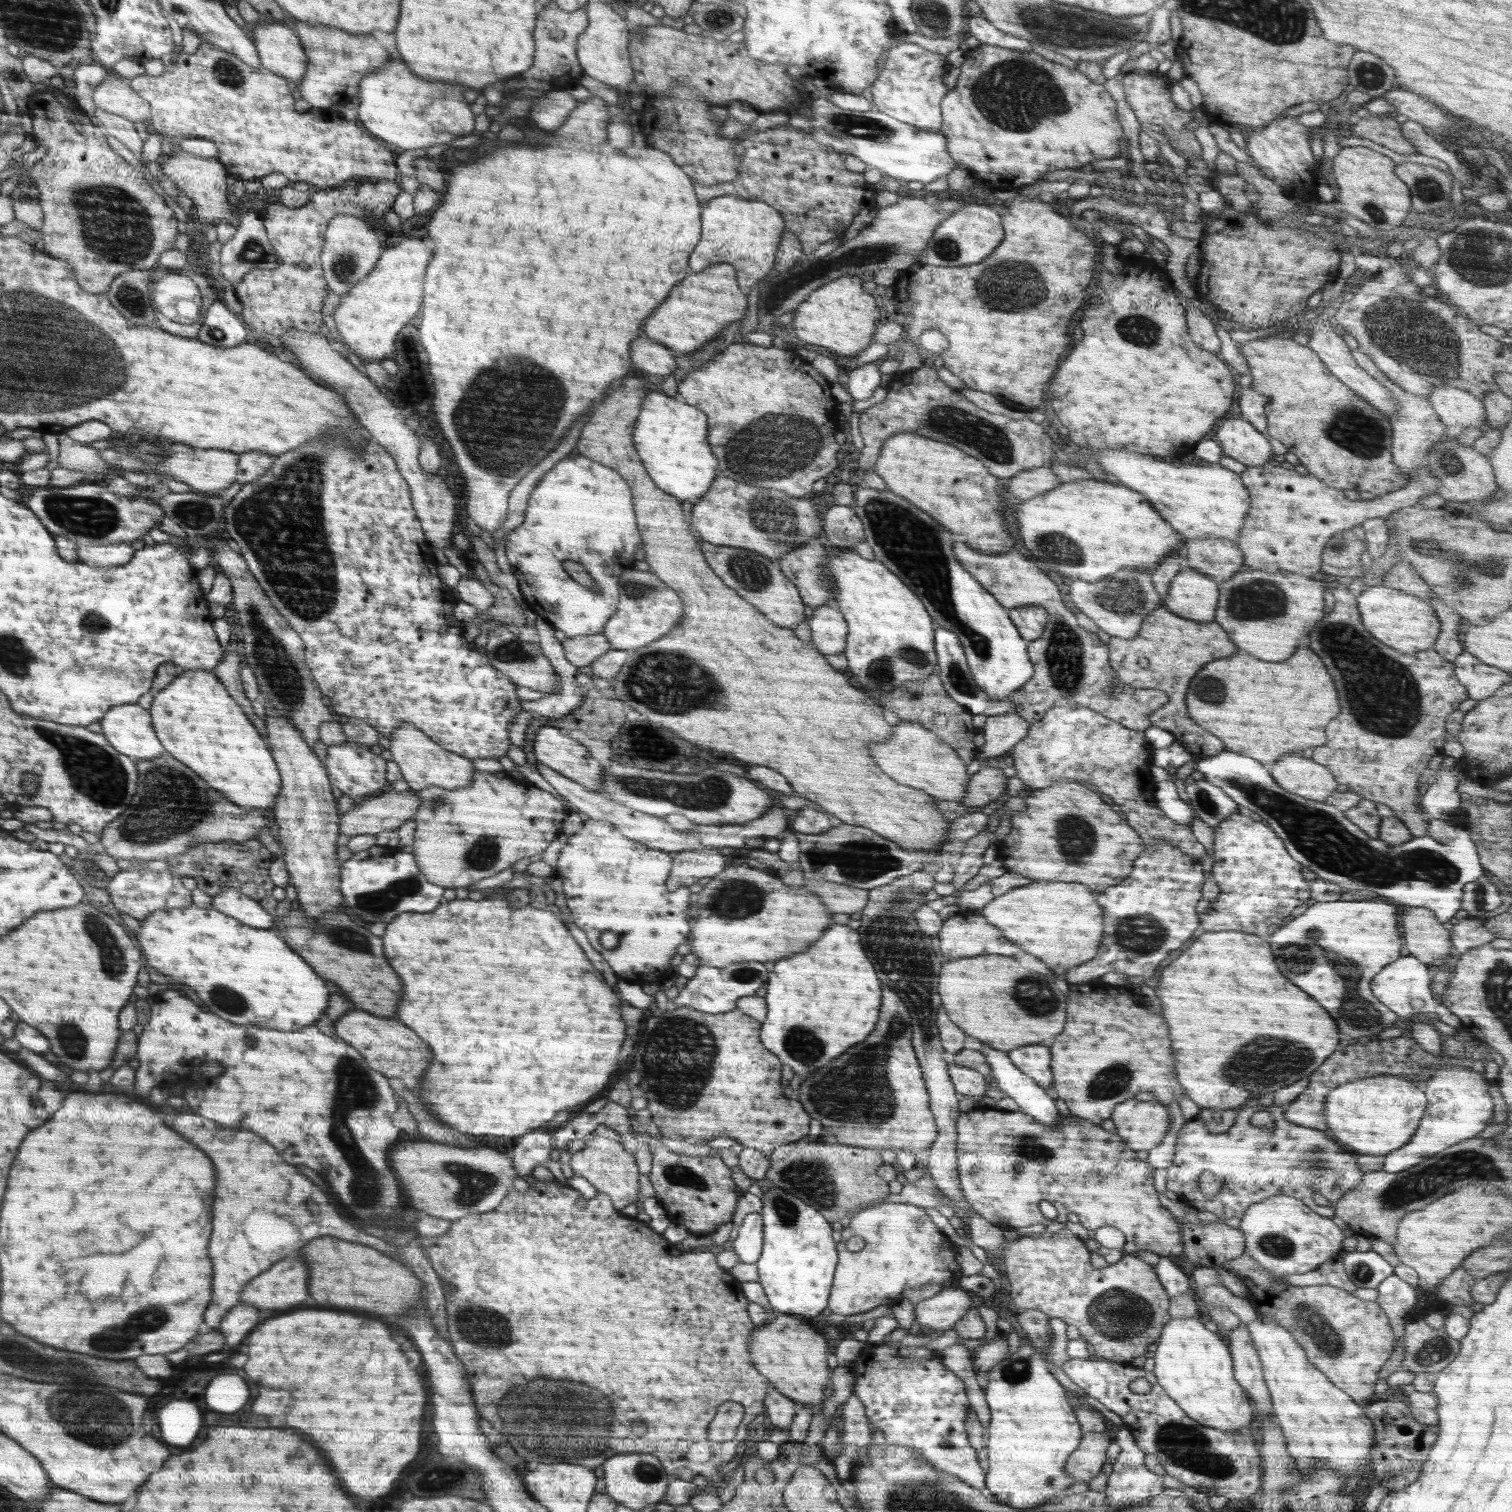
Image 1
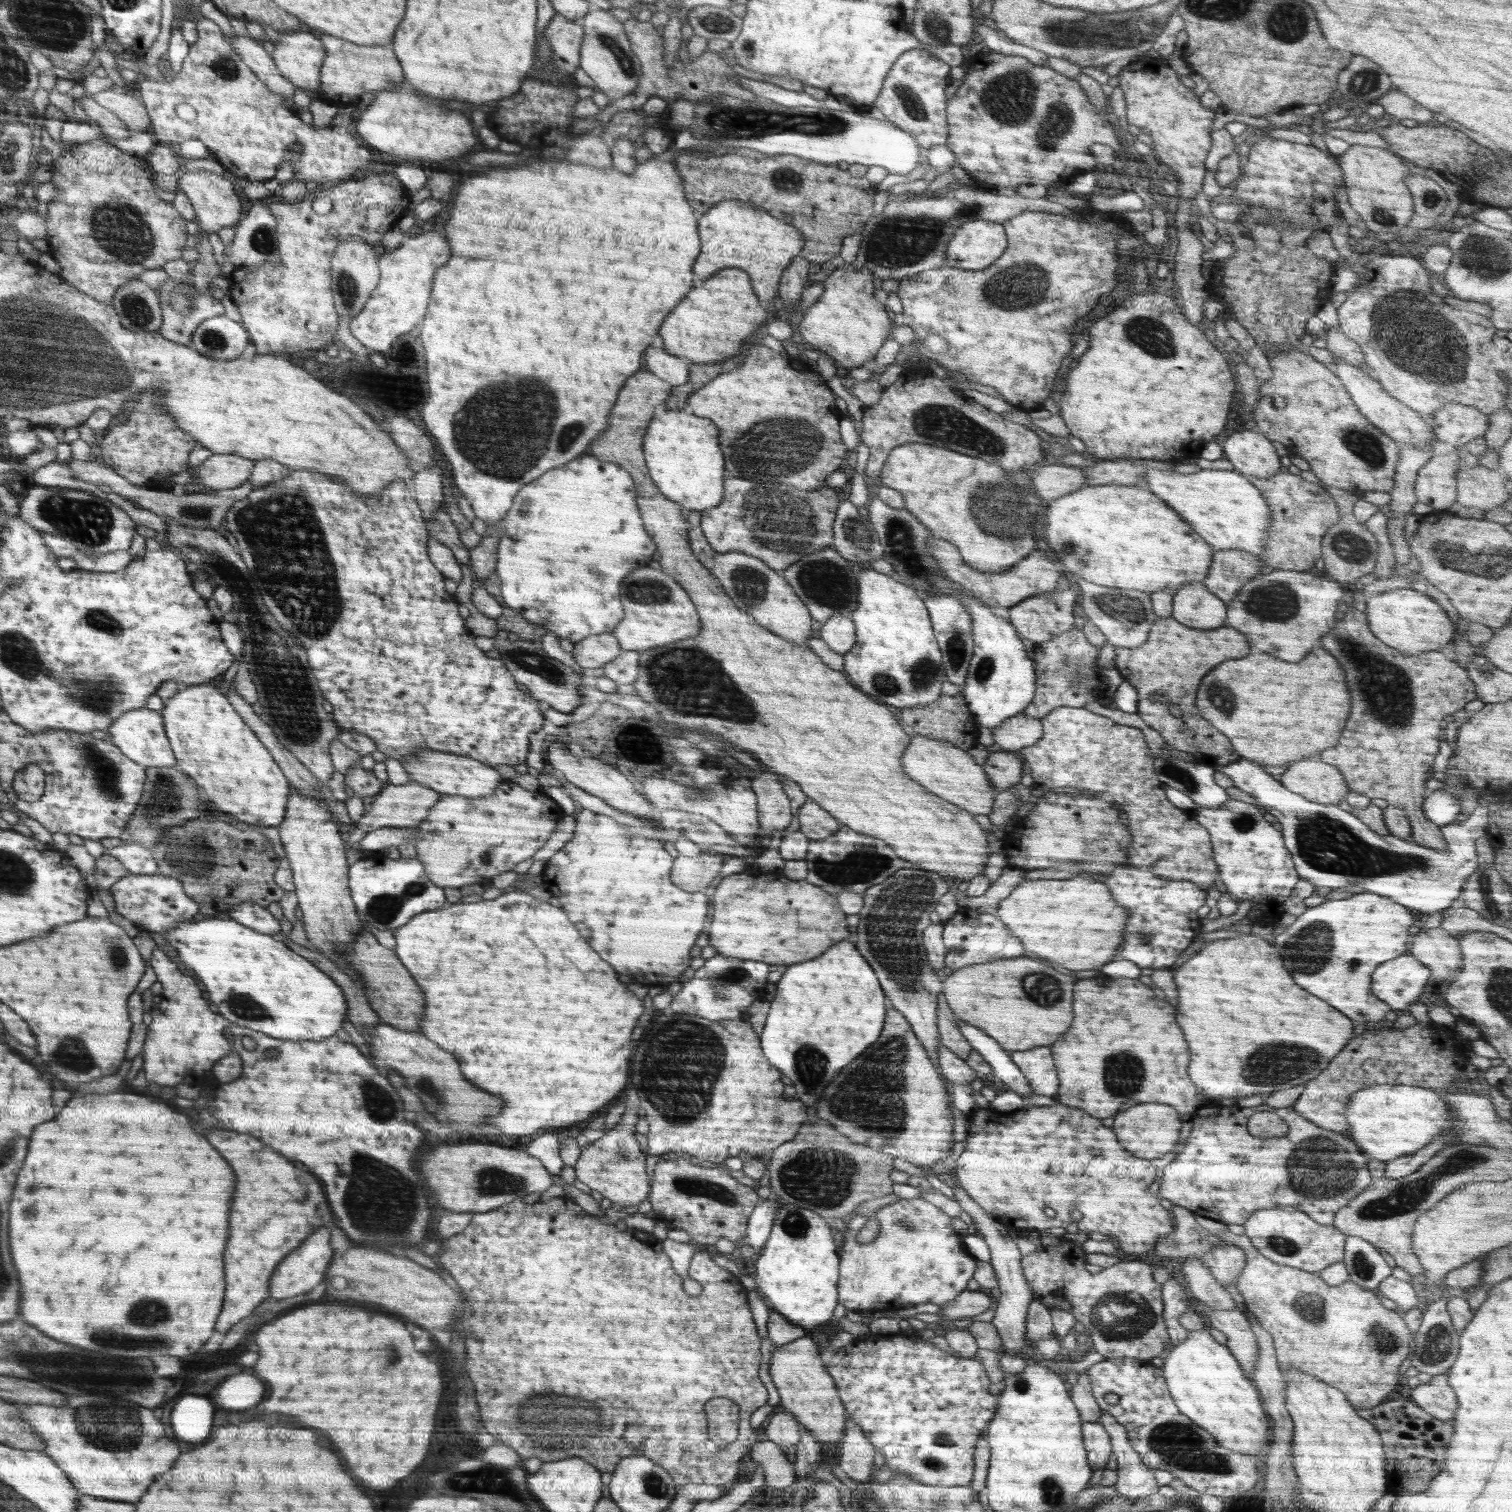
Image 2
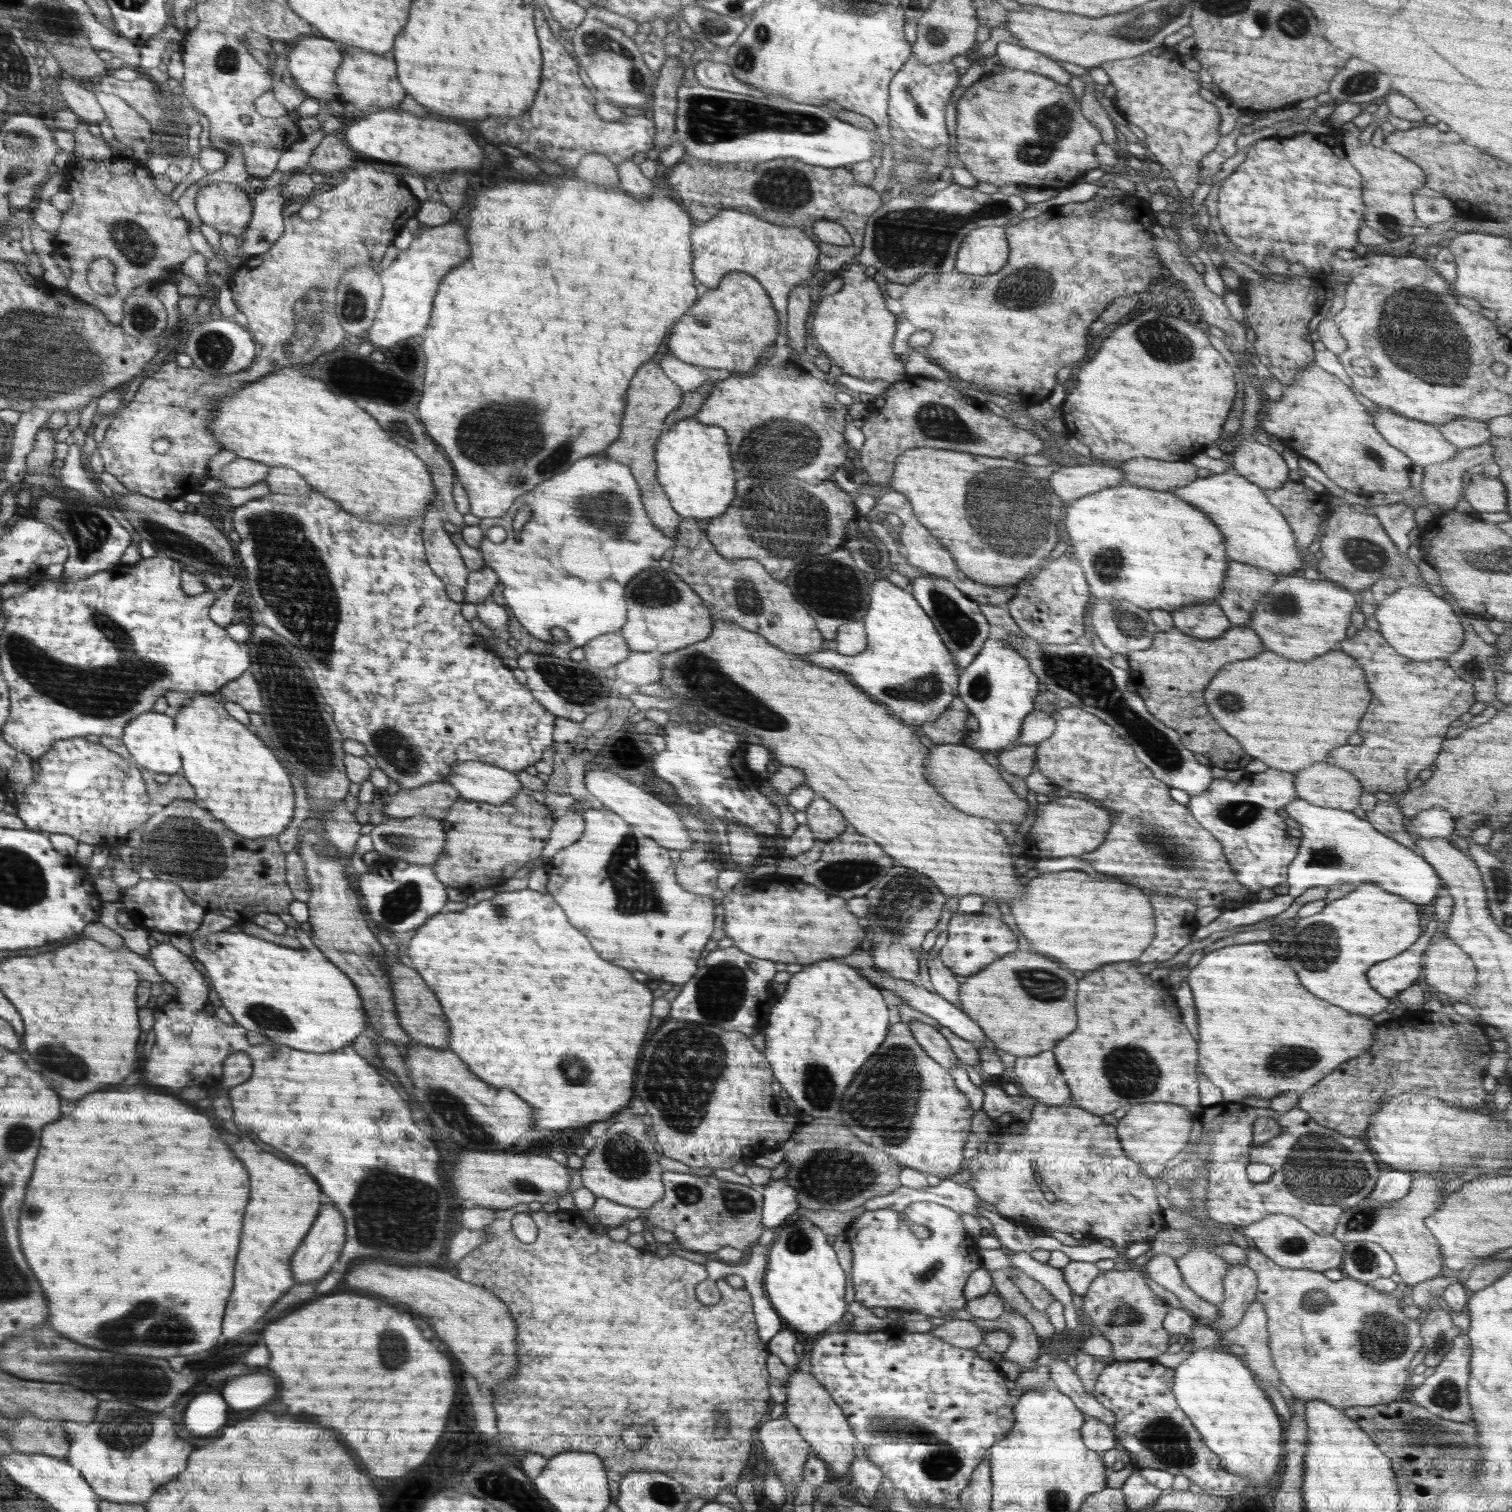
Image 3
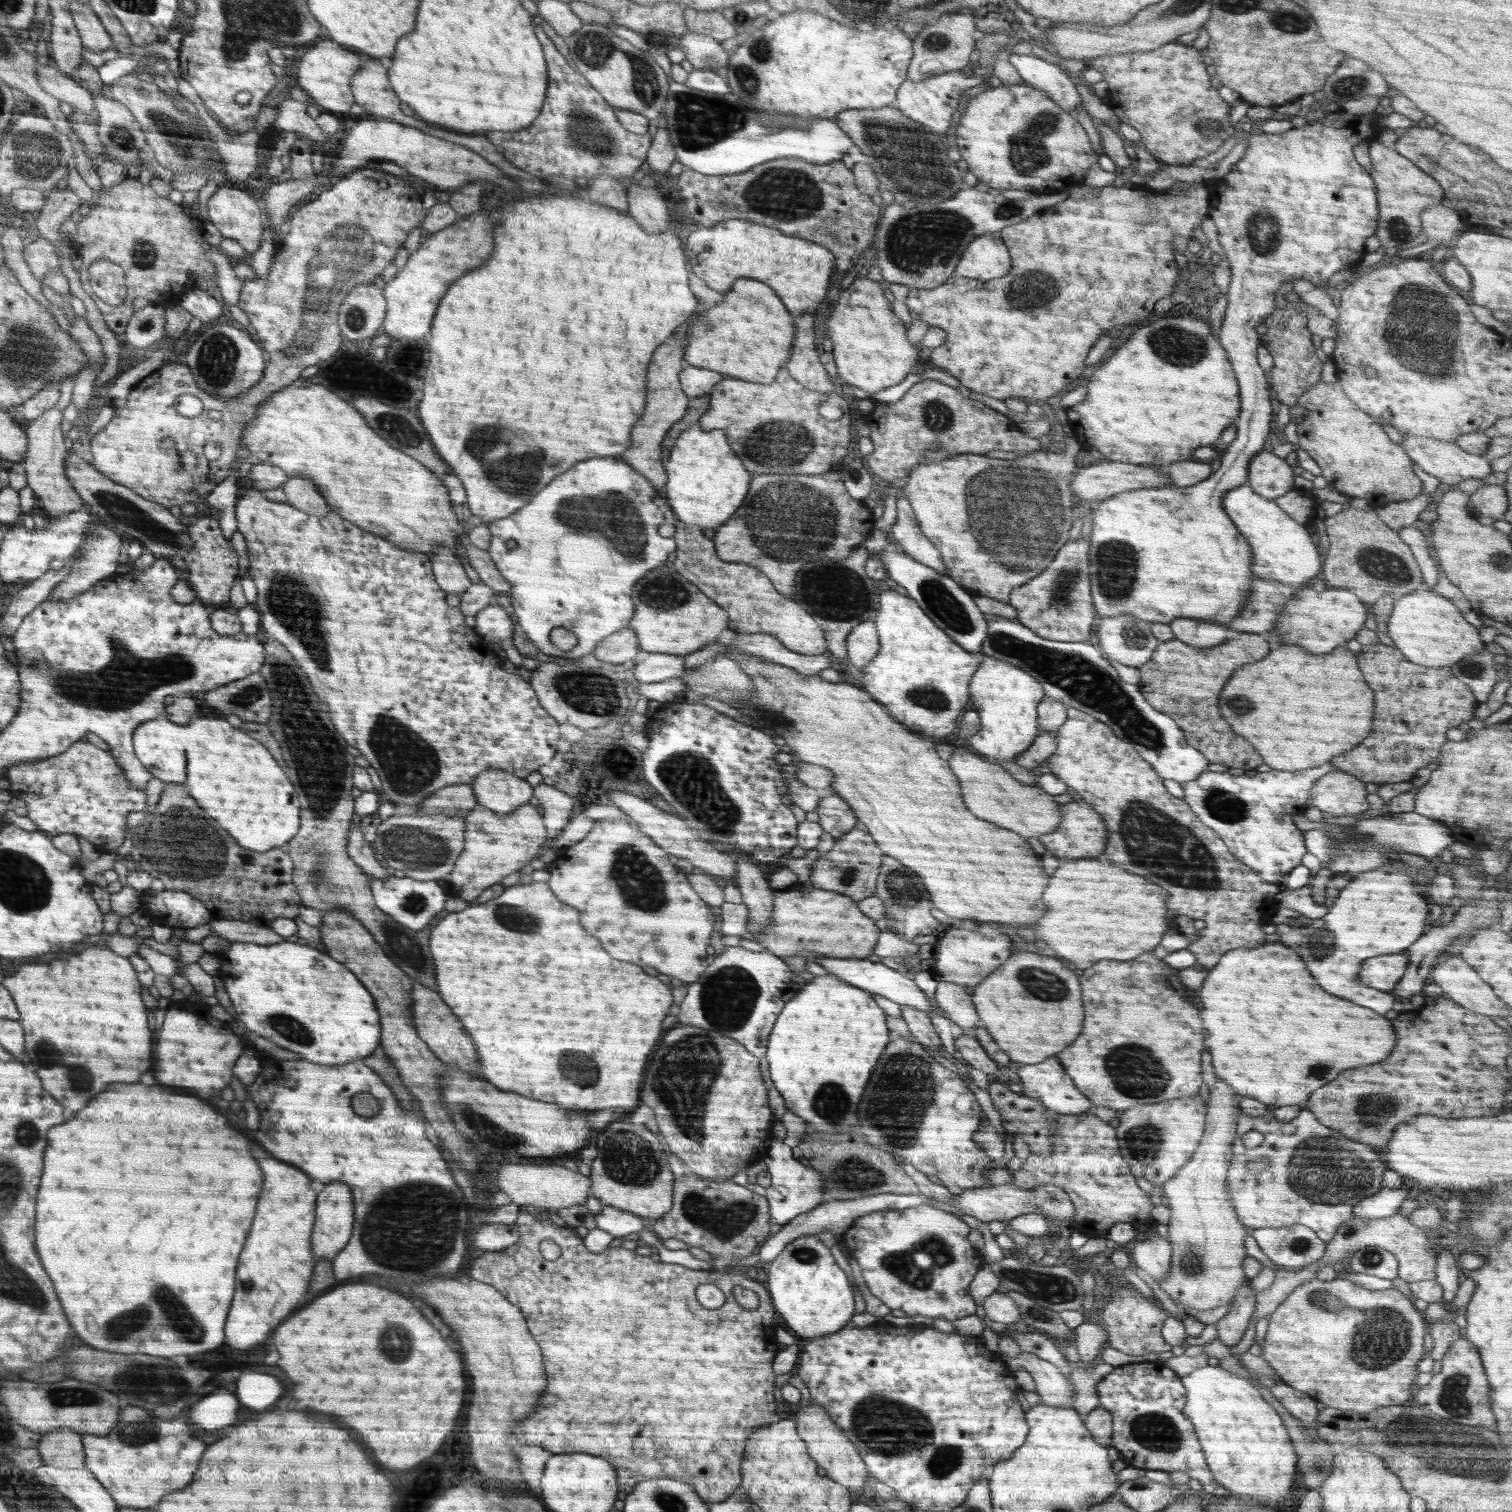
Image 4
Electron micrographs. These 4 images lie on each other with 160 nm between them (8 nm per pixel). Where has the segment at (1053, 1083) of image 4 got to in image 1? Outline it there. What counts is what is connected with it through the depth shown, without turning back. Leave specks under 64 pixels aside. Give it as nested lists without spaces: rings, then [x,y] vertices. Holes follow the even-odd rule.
[[[1042,1044],[1027,1045],[1006,1053],[1014,1066],[1017,1066],[1042,1088],[1048,1090],[1053,1086],[1050,1047]]]

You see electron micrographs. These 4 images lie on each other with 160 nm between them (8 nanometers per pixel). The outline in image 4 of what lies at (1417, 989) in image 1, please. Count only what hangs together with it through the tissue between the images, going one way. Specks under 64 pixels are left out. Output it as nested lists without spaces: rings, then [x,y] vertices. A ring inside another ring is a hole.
[[[1404,954],[1367,958],[1360,966],[1360,980],[1370,988],[1390,992],[1403,977],[1408,963],[1408,956]]]

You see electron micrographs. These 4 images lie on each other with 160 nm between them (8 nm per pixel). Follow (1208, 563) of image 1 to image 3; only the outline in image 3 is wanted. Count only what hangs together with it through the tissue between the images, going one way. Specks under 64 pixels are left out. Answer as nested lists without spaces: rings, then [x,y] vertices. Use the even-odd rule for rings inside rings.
[[[1231,559],[1224,576],[1223,589],[1216,602],[1232,626],[1246,627],[1258,601],[1274,586],[1278,576]]]

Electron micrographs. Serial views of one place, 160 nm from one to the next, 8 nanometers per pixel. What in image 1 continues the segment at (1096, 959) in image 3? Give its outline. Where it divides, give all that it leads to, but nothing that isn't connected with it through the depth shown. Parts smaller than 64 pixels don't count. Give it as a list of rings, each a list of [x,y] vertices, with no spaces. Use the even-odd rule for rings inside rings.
[[[1042,882],[1010,889],[994,897],[979,912],[1024,952],[1034,954],[1048,966],[1072,968],[1098,954],[1102,942],[1103,914],[1088,886],[1066,882]]]

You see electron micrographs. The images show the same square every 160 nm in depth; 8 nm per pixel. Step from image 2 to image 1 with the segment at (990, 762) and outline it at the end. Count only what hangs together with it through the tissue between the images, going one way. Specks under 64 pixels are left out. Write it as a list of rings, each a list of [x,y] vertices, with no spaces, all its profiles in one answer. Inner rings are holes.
[[[987,763],[968,780],[966,795],[960,804],[967,807],[970,814],[975,813],[992,801],[1006,797],[1007,787],[1007,778],[1002,774],[1002,767],[992,768]]]

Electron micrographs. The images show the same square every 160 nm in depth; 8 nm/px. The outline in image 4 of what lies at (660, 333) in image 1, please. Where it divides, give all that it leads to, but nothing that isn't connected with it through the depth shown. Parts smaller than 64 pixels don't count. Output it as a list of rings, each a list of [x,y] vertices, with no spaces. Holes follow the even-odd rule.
[[[739,278],[726,298],[700,316],[688,334],[688,350],[684,358],[698,368],[716,370],[748,382],[768,384],[788,362],[794,340],[794,320],[765,282]]]

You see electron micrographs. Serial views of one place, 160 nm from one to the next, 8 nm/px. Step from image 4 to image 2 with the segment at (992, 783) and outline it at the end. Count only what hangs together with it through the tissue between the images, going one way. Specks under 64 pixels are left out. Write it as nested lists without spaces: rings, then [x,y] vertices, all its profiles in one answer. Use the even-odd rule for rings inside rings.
[[[918,734],[911,737],[910,746],[904,751],[901,760],[904,774],[936,797],[973,815],[989,815],[992,812],[993,800],[998,793],[992,790],[982,766],[976,764],[968,751],[950,742]]]

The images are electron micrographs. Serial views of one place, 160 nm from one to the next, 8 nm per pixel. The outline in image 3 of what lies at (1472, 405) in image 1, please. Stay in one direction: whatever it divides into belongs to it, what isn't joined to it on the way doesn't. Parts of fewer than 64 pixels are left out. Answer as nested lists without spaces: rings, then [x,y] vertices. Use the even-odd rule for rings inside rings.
[[[1461,417],[1448,424],[1442,424],[1438,429],[1448,442],[1454,444],[1459,450],[1485,444],[1491,436],[1486,422],[1468,417]]]

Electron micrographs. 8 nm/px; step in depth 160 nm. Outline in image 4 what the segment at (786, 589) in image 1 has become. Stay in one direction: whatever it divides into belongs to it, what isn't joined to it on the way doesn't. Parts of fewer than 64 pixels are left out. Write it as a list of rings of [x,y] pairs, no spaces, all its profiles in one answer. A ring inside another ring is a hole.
[[[680,521],[675,523],[675,528],[673,537],[679,542],[679,548],[673,568],[728,613],[731,630],[744,634],[769,634],[798,654],[816,656],[827,651],[823,630],[815,618],[794,598],[780,594],[763,572],[742,562],[730,563],[718,558],[715,543],[704,536],[703,527]]]

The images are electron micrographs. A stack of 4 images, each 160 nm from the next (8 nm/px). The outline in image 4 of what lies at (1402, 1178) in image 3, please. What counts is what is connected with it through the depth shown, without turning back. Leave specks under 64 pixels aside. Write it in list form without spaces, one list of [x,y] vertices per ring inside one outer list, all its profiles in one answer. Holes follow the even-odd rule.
[[[1382,1187],[1376,1194],[1357,1202],[1353,1208],[1353,1216],[1363,1220],[1376,1220],[1396,1214],[1400,1204],[1408,1199],[1406,1189],[1388,1189]]]

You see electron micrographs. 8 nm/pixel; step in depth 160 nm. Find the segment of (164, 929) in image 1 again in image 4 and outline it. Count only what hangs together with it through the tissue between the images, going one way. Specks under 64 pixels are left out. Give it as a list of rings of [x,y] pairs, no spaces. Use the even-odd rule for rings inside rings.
[[[285,940],[271,945],[231,942],[228,949],[215,955],[221,963],[222,980],[240,1022],[258,1036],[300,1054],[310,1062],[326,1066],[342,1066],[352,1060],[363,1060],[379,1048],[380,1015],[372,995],[343,963],[312,947],[311,943]]]

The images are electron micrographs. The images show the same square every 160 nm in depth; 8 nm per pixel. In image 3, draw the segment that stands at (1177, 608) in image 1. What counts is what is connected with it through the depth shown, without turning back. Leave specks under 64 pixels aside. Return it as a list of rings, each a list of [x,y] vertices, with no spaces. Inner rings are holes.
[[[1214,601],[1191,603],[1171,612],[1173,626],[1194,638],[1218,638],[1228,630],[1229,620]]]

